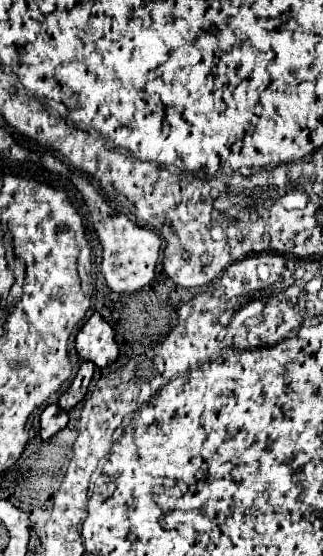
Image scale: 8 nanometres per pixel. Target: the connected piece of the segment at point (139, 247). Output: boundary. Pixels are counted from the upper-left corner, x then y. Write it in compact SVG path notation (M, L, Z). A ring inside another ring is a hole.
M101 197L95 205L87 203L87 207L93 221L93 229L103 247L101 273L107 281L107 287L115 293L130 294L141 289L143 285L147 285L153 279L153 271L159 257L159 247L161 247L161 239L157 237L157 233L135 225L125 215L115 213Z

